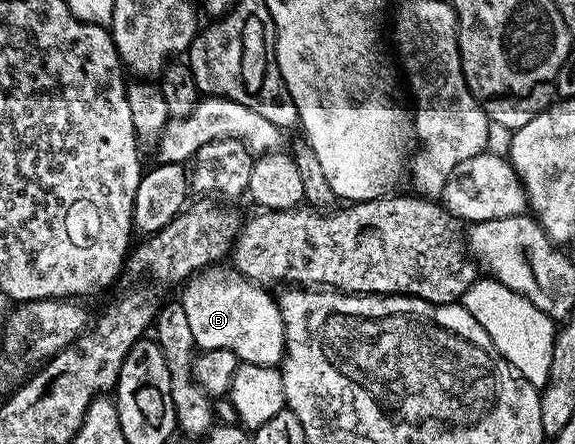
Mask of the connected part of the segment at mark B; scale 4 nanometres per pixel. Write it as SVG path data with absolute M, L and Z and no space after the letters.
M213 265L194 274L184 284L185 292L179 295L179 302L183 305L183 313L187 313L191 334L195 337L198 348L201 351L230 351L235 353L235 357L241 363L277 367L285 354L285 326L274 296L269 296L264 286L244 279L236 269L220 271L221 269L220 266Z

